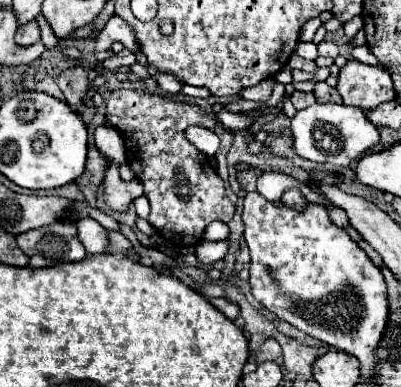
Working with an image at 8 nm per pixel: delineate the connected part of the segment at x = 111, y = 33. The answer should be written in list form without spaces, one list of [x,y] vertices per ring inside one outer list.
[[[112,16],[106,24],[106,28],[100,32],[98,40],[96,40],[96,52],[104,52],[108,50],[114,42],[124,44],[124,48],[136,52],[138,50],[138,40],[134,30],[130,28],[130,24],[126,20],[122,20],[120,16]]]

